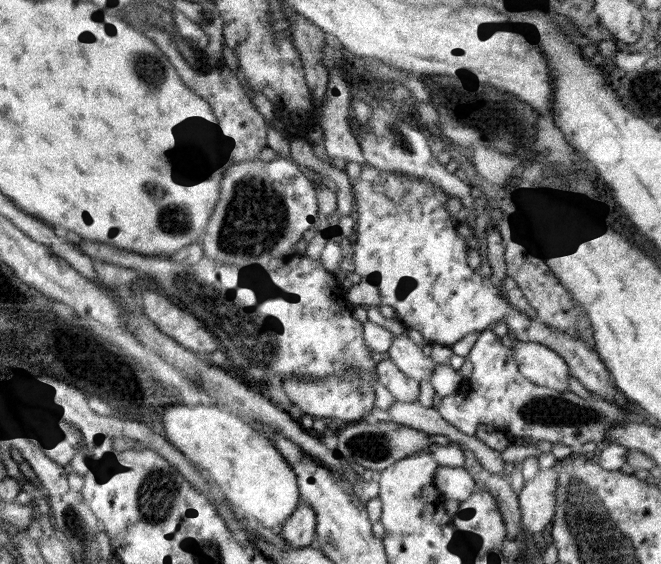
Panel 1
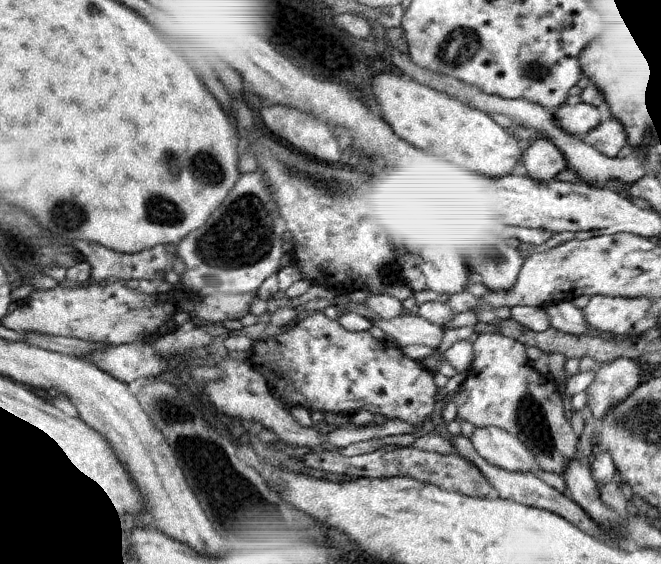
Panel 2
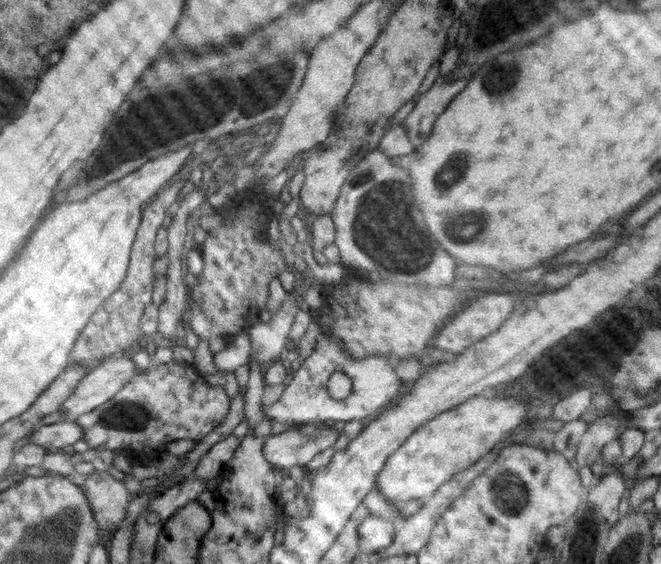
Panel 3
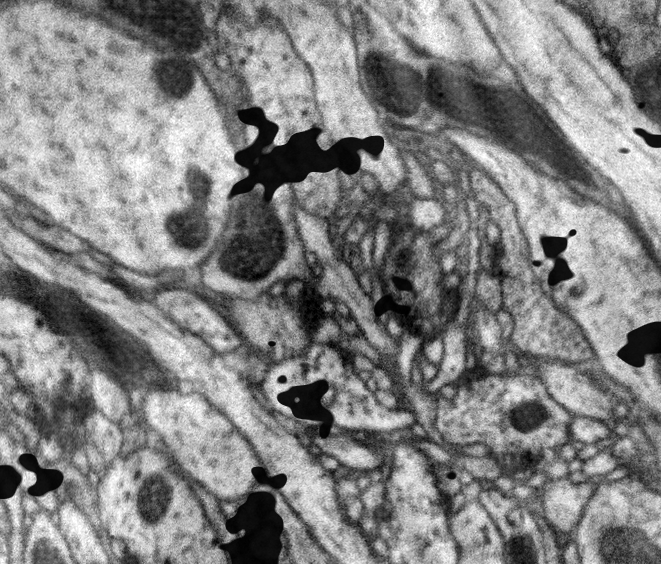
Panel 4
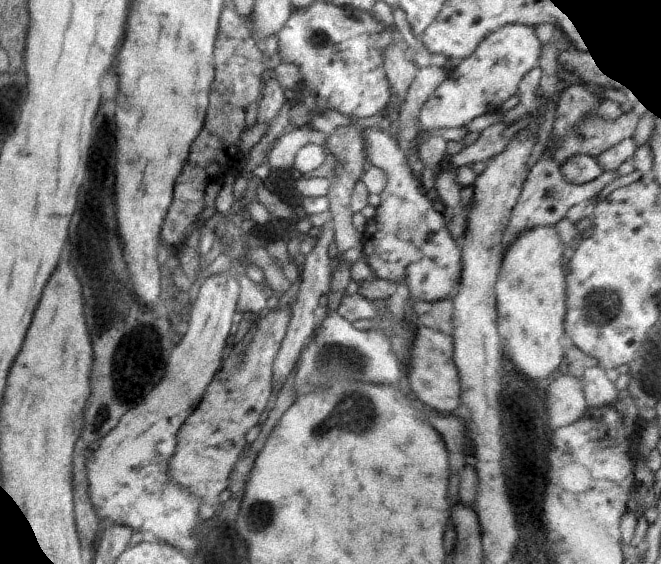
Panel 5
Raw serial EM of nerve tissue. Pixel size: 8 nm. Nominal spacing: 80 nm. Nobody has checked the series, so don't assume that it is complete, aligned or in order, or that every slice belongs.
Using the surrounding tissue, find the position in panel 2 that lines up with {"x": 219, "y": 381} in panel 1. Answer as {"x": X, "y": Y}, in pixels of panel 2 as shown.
{"x": 369, "y": 145}

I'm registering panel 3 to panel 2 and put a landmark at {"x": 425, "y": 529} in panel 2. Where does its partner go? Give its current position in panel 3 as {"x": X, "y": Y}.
{"x": 66, "y": 265}

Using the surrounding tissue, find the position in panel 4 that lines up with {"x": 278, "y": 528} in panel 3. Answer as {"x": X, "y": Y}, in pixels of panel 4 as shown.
{"x": 381, "y": 530}

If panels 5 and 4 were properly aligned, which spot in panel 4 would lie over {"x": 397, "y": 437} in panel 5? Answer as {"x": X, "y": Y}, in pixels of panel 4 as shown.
{"x": 157, "y": 246}

